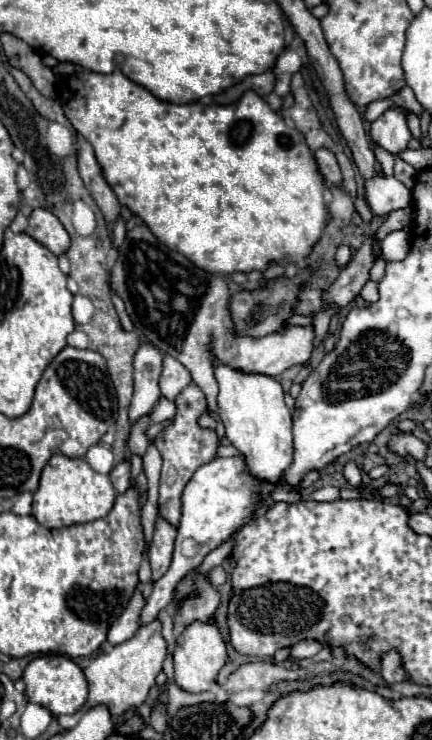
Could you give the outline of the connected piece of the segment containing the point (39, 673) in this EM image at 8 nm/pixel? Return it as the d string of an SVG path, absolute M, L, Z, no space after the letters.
M48 654L48 656L38 656L34 658L22 676L26 684L26 696L30 702L40 704L52 712L52 716L62 716L62 714L74 714L80 708L84 708L88 700L88 682L82 674L82 670L66 656L60 654Z

